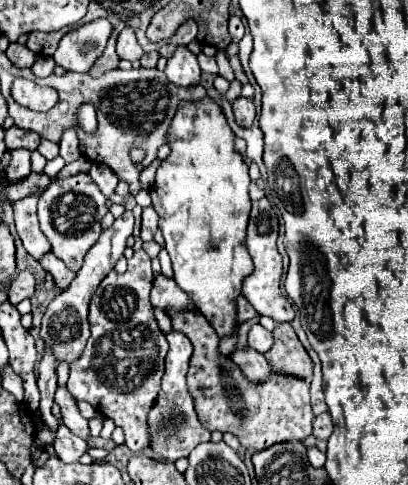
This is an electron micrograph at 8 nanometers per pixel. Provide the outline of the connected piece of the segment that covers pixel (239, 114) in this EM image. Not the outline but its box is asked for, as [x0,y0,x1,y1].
[233,97,255,127]

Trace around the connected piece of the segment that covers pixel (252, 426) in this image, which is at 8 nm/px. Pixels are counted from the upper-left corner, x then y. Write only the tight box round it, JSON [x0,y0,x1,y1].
[167,311,313,451]

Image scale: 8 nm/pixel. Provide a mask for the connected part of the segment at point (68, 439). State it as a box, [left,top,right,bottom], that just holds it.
[53,417,89,463]

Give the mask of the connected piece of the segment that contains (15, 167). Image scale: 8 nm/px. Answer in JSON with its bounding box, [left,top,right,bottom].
[7,148,30,181]

